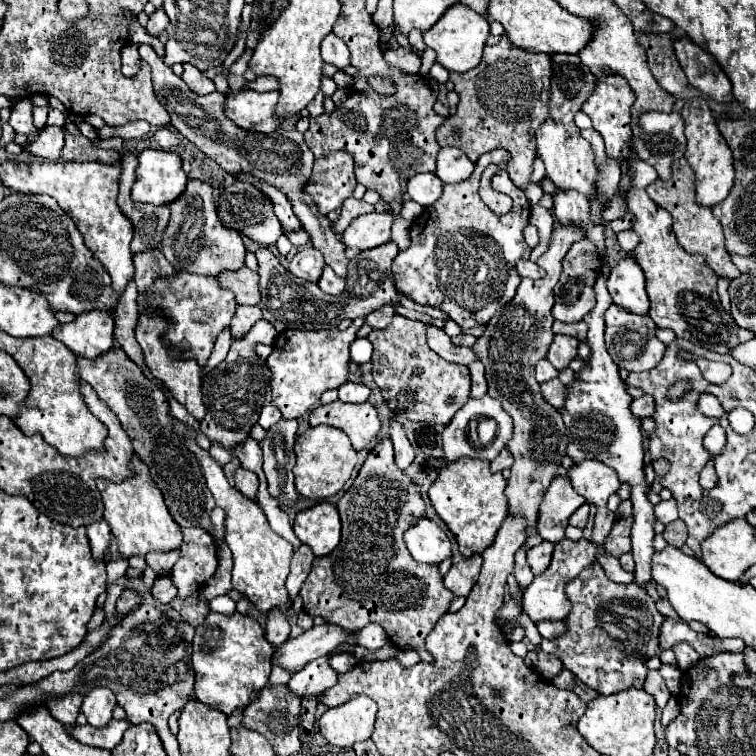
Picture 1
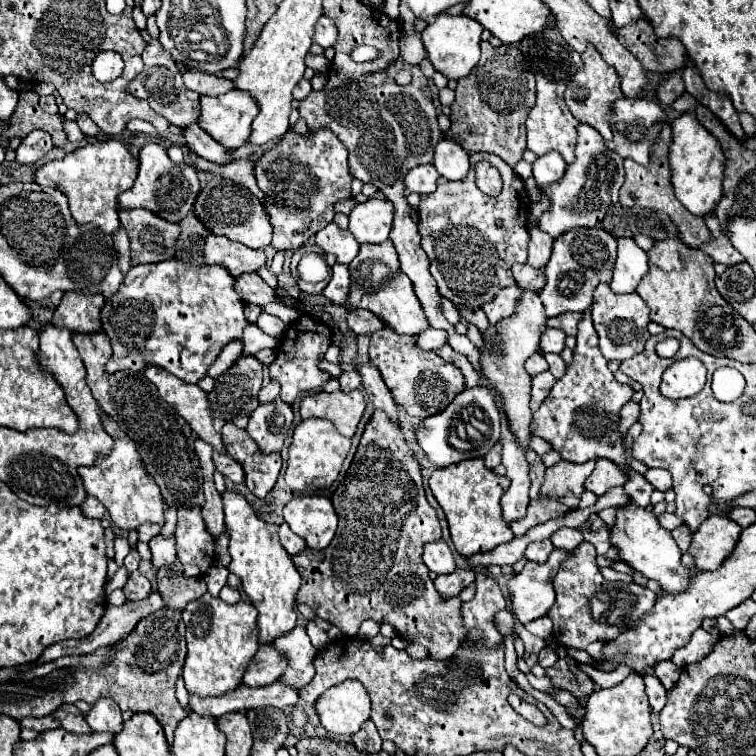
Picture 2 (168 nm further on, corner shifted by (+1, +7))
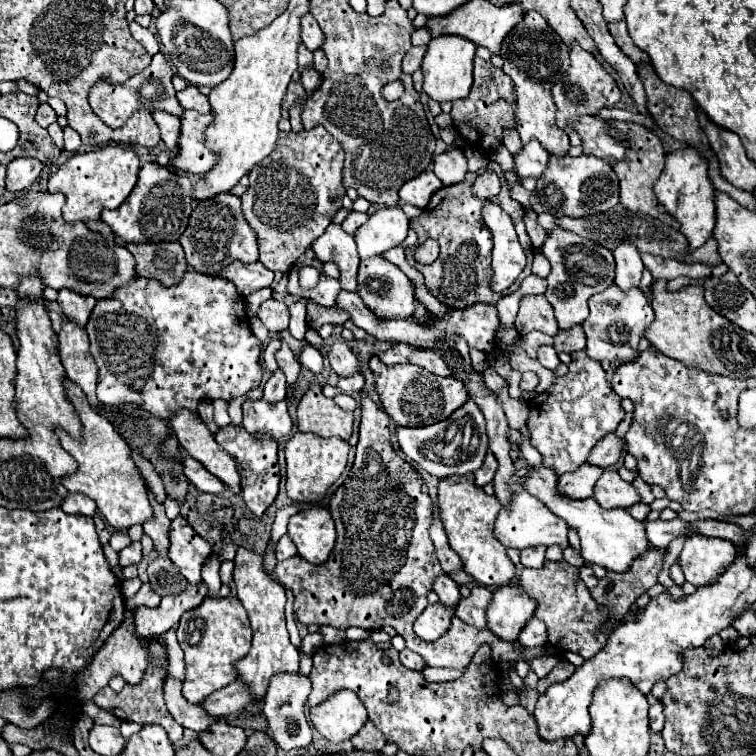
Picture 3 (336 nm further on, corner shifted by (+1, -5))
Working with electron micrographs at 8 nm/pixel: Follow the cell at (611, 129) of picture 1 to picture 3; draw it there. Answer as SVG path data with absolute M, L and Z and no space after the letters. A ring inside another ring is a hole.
M571 44L569 58L571 58L571 64L567 70L567 80L557 82L551 90L555 106L557 106L559 128L565 128L565 122L569 118L583 116L583 114L595 114L597 110L607 108L607 106L615 106L621 100L621 92L617 88L617 82L605 72L605 68L595 60L595 56L591 52L583 50L579 44Z

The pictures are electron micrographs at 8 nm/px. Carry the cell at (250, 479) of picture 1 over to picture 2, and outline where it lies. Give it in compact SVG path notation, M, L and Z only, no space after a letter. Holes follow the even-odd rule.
M215 452L215 454L213 454L213 462L215 462L215 468L217 468L223 476L227 476L229 480L233 480L233 482L237 482L237 484L245 482L245 472L243 472L243 468L241 468L231 456Z

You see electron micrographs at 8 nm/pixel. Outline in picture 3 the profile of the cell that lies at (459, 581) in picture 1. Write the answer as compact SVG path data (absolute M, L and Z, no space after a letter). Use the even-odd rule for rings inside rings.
M439 602L437 604L429 604L423 614L415 620L413 630L421 640L437 640L443 636L443 632L447 632L451 624L451 612L447 612L447 608L443 608Z

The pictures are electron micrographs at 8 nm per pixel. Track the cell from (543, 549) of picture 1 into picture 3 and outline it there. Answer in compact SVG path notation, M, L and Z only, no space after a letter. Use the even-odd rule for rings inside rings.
M531 546L521 550L521 564L527 568L541 568L545 560L545 546Z

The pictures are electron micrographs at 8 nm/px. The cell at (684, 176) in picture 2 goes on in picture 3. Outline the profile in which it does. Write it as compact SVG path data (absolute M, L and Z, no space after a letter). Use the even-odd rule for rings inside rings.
M683 148L665 158L665 170L653 186L657 200L679 222L681 234L689 242L689 252L703 246L713 236L715 226L715 188L707 176L707 162L693 148Z

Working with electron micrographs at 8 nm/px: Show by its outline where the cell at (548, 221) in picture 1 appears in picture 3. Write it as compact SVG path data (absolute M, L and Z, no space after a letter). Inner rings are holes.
M527 276L523 282L521 282L521 286L519 286L519 290L515 290L513 292L513 296L527 296L527 294L533 294L533 296L537 296L537 294L543 294L547 290L547 280L545 278L539 278L539 276Z

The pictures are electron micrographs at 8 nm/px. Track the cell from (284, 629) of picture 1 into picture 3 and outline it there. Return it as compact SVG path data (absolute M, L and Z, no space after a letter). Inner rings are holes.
M277 674L271 678L267 696L263 700L263 714L267 718L271 736L275 744L283 750L289 752L293 748L305 748L311 742L311 726L305 718L305 702L311 692L311 682L307 676L301 674Z

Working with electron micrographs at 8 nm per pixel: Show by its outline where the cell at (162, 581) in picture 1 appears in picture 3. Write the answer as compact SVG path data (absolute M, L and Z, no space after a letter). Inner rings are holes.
M147 486L147 492L149 492L149 502L153 506L153 518L147 520L147 524L143 524L143 530L147 536L151 536L159 556L167 556L167 548L169 548L169 524L171 520L165 516L165 508L161 502L155 500L153 492L149 490Z

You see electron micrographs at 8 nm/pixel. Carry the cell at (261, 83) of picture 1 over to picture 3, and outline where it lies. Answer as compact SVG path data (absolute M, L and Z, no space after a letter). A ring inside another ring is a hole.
M187 86L185 90L177 92L177 100L179 104L185 108L185 110L197 110L201 114L207 114L211 112L211 106L209 106L209 100L207 96L203 96L197 86Z

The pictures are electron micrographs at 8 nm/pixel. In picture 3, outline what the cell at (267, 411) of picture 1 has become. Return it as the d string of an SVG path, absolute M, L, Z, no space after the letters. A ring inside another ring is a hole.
M277 368L269 380L265 382L263 386L263 398L267 402L279 402L279 400L285 400L287 396L287 386L285 386L285 374L281 368Z

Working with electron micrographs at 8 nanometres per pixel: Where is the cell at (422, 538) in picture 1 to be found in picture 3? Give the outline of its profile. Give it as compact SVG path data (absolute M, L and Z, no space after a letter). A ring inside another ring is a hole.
M439 574L439 576L435 578L433 590L437 592L439 602L441 602L445 608L449 608L449 610L457 608L459 600L461 600L459 586L457 586L457 584L455 584L455 582L453 582L453 580L447 576L447 574Z

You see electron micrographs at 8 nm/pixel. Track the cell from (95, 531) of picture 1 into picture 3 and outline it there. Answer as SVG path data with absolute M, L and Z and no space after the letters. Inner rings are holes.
M69 492L67 494L67 500L63 500L61 504L61 510L67 512L67 514L85 514L85 516L93 516L97 506L95 502L89 498L89 496L83 496L79 492Z

